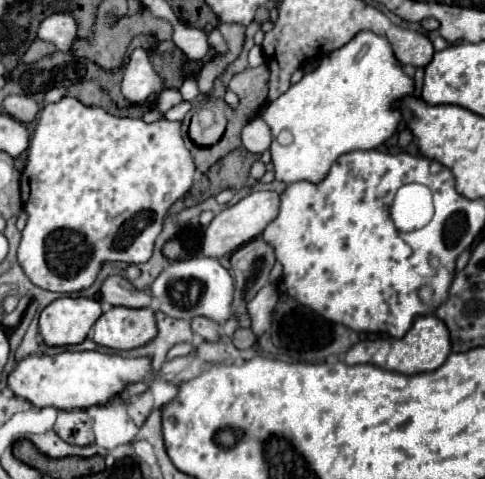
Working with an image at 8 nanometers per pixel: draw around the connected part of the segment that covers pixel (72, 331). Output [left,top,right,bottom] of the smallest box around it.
[40,297,102,345]

